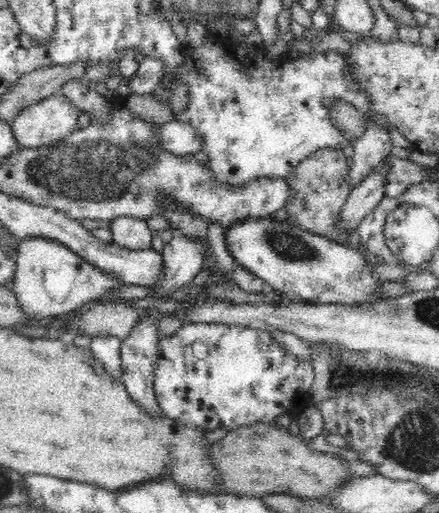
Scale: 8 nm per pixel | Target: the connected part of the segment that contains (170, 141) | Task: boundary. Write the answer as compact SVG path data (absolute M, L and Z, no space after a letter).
M170 121L160 124L159 146L174 153L175 156L192 155L202 151L205 146L205 139L194 127L180 121Z

